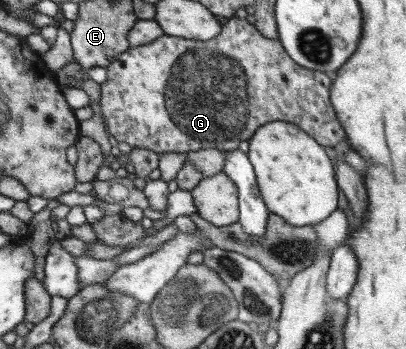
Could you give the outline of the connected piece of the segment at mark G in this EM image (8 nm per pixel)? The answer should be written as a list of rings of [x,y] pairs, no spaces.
[[[232,16],[226,24],[221,26],[221,31],[210,40],[198,41],[178,38],[177,36],[164,35],[151,41],[150,44],[130,47],[126,52],[118,55],[107,66],[106,82],[100,85],[100,107],[106,120],[108,134],[114,136],[118,143],[124,142],[133,148],[142,148],[154,153],[164,154],[166,152],[182,154],[196,152],[203,149],[217,149],[218,151],[234,151],[239,148],[242,141],[249,141],[256,130],[264,124],[273,121],[283,121],[294,124],[301,130],[306,131],[322,147],[341,148],[346,139],[346,131],[342,130],[336,112],[330,104],[330,85],[332,75],[317,70],[310,70],[296,64],[285,51],[280,39],[266,38],[256,27],[248,23],[246,19]]]

